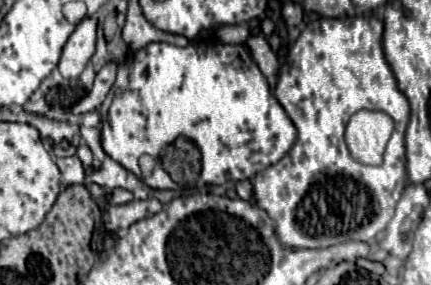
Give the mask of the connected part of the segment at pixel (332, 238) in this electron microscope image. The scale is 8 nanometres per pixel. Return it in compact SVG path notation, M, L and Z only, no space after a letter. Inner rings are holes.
M371 17L371 19L357 19L355 23L351 25L345 25L341 19L317 19L317 21L311 21L307 23L307 27L301 31L295 47L291 49L291 53L287 55L287 61L285 65L281 67L281 73L279 73L279 81L275 85L275 97L277 101L283 105L283 109L287 111L289 119L295 123L297 127L297 141L293 145L293 149L281 159L277 161L275 165L269 165L267 169L263 169L261 173L257 173L253 177L253 197L255 197L255 203L267 211L267 215L271 217L273 225L275 225L275 233L277 233L277 239L281 241L283 247L287 249L321 249L321 247L327 247L327 245L337 245L337 243L345 243L349 239L355 239L355 241L373 241L377 237L377 231L383 231L387 227L387 223L391 221L391 217L395 215L395 205L405 189L405 129L407 129L407 123L409 123L409 101L407 97L397 89L397 83L395 83L395 77L391 73L391 67L389 63L385 61L385 55L383 55L383 23L377 19L377 17ZM361 109L373 109L373 111L381 111L381 113L387 113L389 117L393 117L393 123L395 123L395 131L393 131L393 137L391 141L387 143L387 149L385 149L385 161L381 165L365 165L365 163L359 163L357 159L351 157L351 153L347 151L347 145L345 145L345 125L349 123L349 117Z

